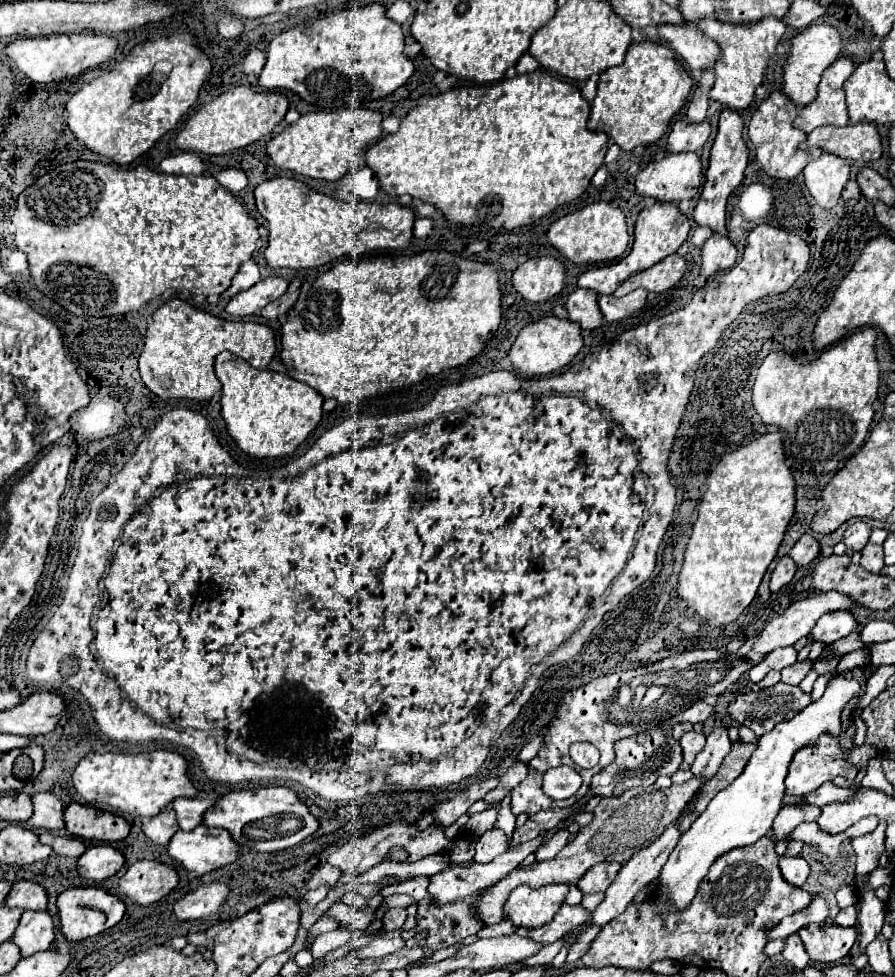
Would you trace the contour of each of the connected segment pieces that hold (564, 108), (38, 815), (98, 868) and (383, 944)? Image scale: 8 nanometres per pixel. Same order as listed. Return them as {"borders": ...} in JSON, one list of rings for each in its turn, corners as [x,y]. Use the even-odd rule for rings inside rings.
{"borders":[[[[538,68],[530,74],[516,74],[512,78],[504,78],[500,82],[492,82],[492,84],[480,84],[480,86],[458,86],[452,88],[444,94],[434,96],[428,104],[414,108],[402,122],[400,122],[400,130],[396,134],[388,134],[384,138],[380,138],[374,146],[368,148],[366,152],[366,164],[372,168],[372,172],[376,174],[380,186],[384,192],[388,194],[408,194],[414,198],[420,198],[422,202],[430,202],[434,204],[438,210],[444,212],[444,216],[450,222],[460,222],[460,224],[486,224],[492,228],[520,228],[526,226],[534,220],[538,220],[540,216],[552,212],[556,206],[572,202],[576,198],[582,196],[582,192],[588,188],[592,176],[596,174],[596,170],[604,164],[604,156],[608,150],[608,136],[604,132],[590,132],[586,128],[590,116],[590,102],[582,96],[582,92],[568,82],[562,82],[560,78],[552,76],[550,72]]],[[[36,794],[32,796],[32,808],[34,814],[26,820],[26,826],[34,828],[34,830],[60,830],[64,828],[64,820],[62,820],[62,812],[64,812],[64,804],[52,796],[52,794]]],[[[88,846],[78,858],[78,874],[88,880],[106,880],[124,864],[124,856],[112,846]]],[[[392,930],[392,932],[384,932],[382,936],[378,936],[376,940],[370,942],[370,946],[364,948],[354,948],[354,954],[358,958],[380,958],[386,954],[392,954],[396,950],[402,950],[406,946],[406,940],[402,938],[404,930]]]]}

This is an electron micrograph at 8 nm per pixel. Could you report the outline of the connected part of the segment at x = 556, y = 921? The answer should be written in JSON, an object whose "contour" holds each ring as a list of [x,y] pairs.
{"contour":[[[562,904],[558,914],[548,924],[544,924],[540,930],[528,930],[528,936],[536,938],[536,942],[552,944],[552,942],[560,940],[564,934],[568,934],[568,930],[572,930],[572,926],[586,922],[586,916],[588,916],[588,912],[582,904],[576,904],[576,906]]]}

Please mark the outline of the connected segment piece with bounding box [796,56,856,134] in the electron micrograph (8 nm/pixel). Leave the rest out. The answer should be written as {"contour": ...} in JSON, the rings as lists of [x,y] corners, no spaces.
{"contour":[[[840,56],[820,80],[820,90],[816,96],[816,102],[804,106],[800,110],[800,116],[796,118],[796,128],[804,130],[806,134],[812,132],[818,126],[846,126],[850,122],[846,100],[844,100],[844,82],[854,72],[856,64],[852,58]]]}

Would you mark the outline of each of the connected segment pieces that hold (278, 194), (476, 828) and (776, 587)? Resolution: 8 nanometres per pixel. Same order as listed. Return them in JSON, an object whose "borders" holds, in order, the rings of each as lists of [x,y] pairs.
{"borders":[[[[270,178],[256,186],[254,196],[260,214],[268,220],[270,240],[264,256],[272,268],[316,268],[348,254],[402,250],[414,234],[416,214],[408,206],[342,202],[296,178]]],[[[496,808],[484,810],[484,812],[480,812],[480,814],[472,814],[470,820],[468,820],[468,832],[476,834],[476,836],[482,836],[486,830],[494,828],[496,816],[498,816],[498,810],[496,810]]],[[[782,556],[770,576],[770,591],[772,594],[777,594],[782,590],[782,586],[786,586],[792,576],[796,572],[796,562],[790,556]]]]}

